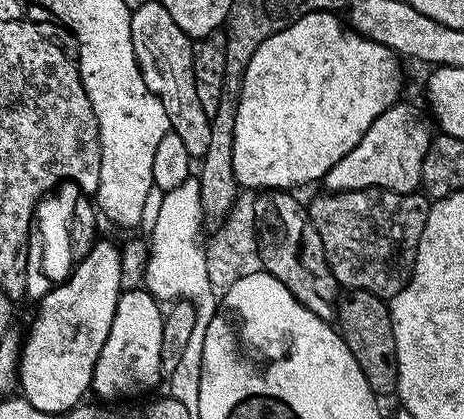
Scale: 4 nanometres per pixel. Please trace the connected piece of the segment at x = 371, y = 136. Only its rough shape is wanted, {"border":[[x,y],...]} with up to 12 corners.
{"border":[[394,103],[329,169],[328,192],[418,192],[433,138]]}

